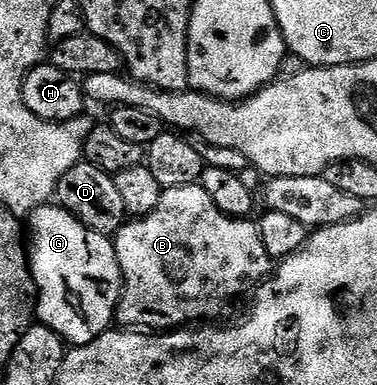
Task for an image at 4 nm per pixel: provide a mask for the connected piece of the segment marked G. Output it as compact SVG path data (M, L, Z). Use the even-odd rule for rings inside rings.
M55 203L39 205L31 213L26 233L30 238L26 252L36 288L34 313L39 324L57 333L65 343L87 343L109 332L116 320L122 284L113 238L87 229Z

